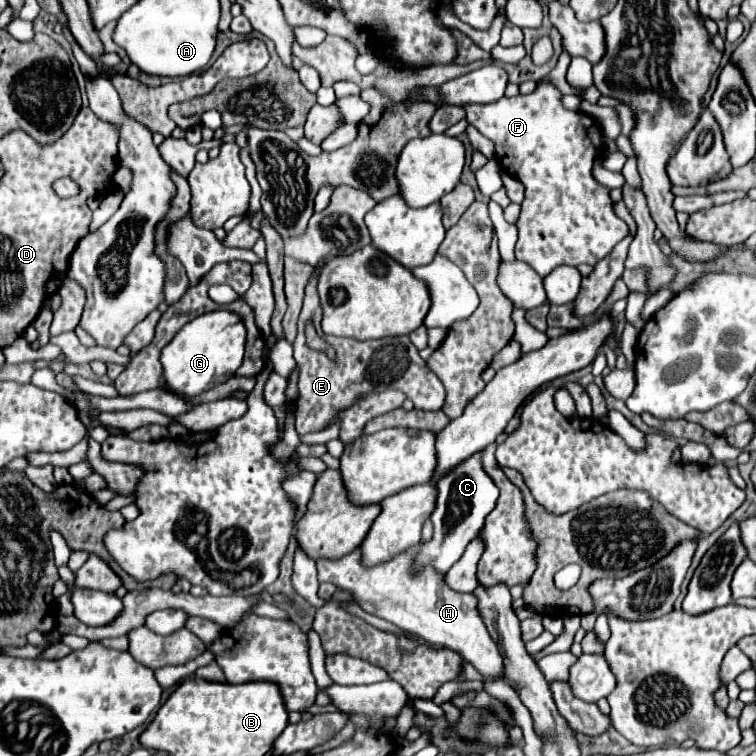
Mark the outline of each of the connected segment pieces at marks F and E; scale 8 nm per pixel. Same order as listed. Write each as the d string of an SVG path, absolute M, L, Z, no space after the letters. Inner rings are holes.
M539 82L537 90L529 96L519 94L515 98L503 96L491 104L465 104L463 110L469 124L473 124L483 136L495 142L495 158L501 168L521 180L525 186L525 200L521 204L521 216L517 220L519 240L515 246L515 256L531 264L539 276L547 276L561 264L595 266L615 248L617 242L629 234L629 226L613 212L609 190L603 188L591 174L593 162L603 148L599 122L583 112L567 110L561 104L561 92L551 82Z
M315 268L307 286L305 286L305 302L303 310L297 322L297 338L293 342L295 346L295 360L299 366L299 398L295 402L297 412L297 432L317 432L327 428L327 424L341 412L343 408L349 408L357 396L365 392L383 392L383 390L401 390L409 400L413 400L415 408L419 410L441 410L445 402L445 388L437 376L427 368L427 362L421 360L417 348L411 344L409 336L397 336L397 338L381 338L381 340L341 340L331 338L329 342L337 354L335 360L327 358L323 352L315 352L307 348L305 344L305 322L313 320L317 334L325 338L321 332L321 302L317 300L317 280L321 274L321 268ZM383 388L383 390L381 390Z

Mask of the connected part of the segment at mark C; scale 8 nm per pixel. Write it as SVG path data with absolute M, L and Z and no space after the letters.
M477 452L469 456L469 460L463 460L461 464L457 464L453 472L447 472L445 476L441 476L441 480L437 482L437 490L439 490L437 508L431 516L431 522L435 526L433 540L429 540L421 548L417 556L417 564L421 564L421 568L431 564L439 572L447 572L463 556L467 544L473 538L477 538L477 534L481 532L489 512L497 504L499 488L493 484L489 474L485 474L481 464L481 452Z

